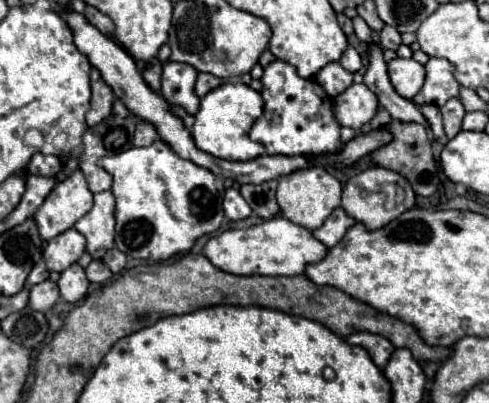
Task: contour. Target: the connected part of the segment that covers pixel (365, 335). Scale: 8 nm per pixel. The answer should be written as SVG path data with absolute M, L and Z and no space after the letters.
M354 332L352 336L348 336L348 342L356 344L356 346L362 346L370 354L370 358L374 360L374 364L378 368L384 368L390 360L392 352L396 350L390 340L386 340L384 336L372 334L372 332Z

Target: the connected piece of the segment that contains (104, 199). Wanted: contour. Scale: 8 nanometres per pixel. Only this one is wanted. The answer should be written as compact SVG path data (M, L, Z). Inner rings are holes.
M110 190L94 194L94 206L88 214L84 214L74 228L86 236L86 252L100 260L110 248L114 248L114 194Z

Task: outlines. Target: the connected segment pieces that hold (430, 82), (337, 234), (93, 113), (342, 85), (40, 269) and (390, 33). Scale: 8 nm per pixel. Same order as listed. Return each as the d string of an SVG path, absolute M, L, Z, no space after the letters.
M430 58L426 68L426 82L418 96L414 98L416 104L434 102L436 106L444 106L446 100L460 96L460 84L454 78L454 66L448 60Z
M338 206L338 208L328 216L328 220L322 224L322 228L314 230L312 234L314 234L322 244L326 244L328 248L332 248L332 246L336 246L336 244L344 238L344 234L348 232L348 228L354 226L354 224L356 224L356 220L354 220L352 216L348 216L342 206Z
M92 68L92 72L90 72L90 86L92 86L92 102L90 102L92 106L86 114L86 122L88 122L88 126L94 126L94 124L102 122L102 118L110 116L112 102L114 102L114 92L102 80L102 76L96 68Z
M330 62L316 74L316 82L326 90L328 96L336 98L352 84L352 74L344 70L338 62Z
M38 262L38 264L32 268L26 284L28 284L28 286L34 286L34 284L40 284L40 282L44 282L44 280L48 280L48 270L46 270L44 262Z
M384 26L384 30L380 32L380 42L382 42L382 48L398 50L398 46L402 44L402 38L400 38L400 32L394 30L394 26Z

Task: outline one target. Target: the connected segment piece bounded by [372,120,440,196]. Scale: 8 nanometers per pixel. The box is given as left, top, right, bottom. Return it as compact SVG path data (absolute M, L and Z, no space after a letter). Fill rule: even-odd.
M392 120L388 124L388 128L394 134L394 140L388 146L376 150L372 154L372 160L378 166L390 168L390 170L396 170L398 174L402 174L412 184L416 194L432 196L440 186L440 176L438 176L438 166L436 166L436 160L434 160L426 130L422 126L418 126L418 124L404 124L404 122L398 122L398 120Z

